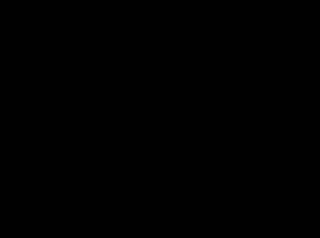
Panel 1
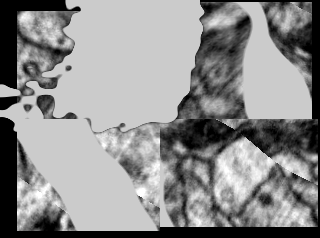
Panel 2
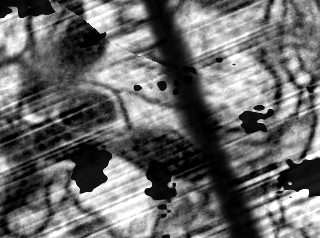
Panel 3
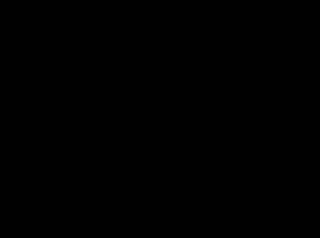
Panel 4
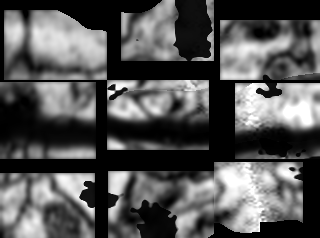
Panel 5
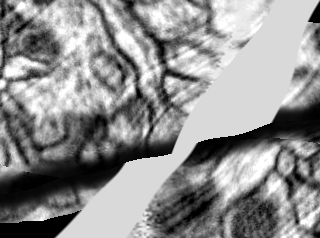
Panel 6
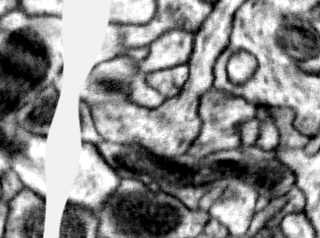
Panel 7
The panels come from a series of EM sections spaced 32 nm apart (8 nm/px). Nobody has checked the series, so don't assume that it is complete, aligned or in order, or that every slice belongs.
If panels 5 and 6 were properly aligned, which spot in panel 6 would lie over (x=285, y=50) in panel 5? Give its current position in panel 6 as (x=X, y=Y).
(x=26, y=23)

